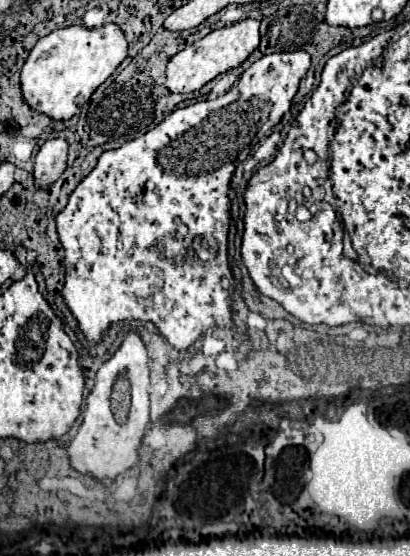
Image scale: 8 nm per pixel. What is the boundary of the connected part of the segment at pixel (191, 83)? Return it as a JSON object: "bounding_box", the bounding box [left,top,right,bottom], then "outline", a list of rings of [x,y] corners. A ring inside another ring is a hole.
{"bounding_box":[166,20,260,92],"outline":[[[242,20],[238,24],[226,26],[212,30],[208,36],[200,38],[198,42],[190,44],[182,52],[170,58],[166,66],[166,88],[170,92],[194,92],[206,86],[210,80],[214,80],[218,74],[224,74],[236,66],[240,66],[260,44],[260,34],[258,34],[258,20]]]}

